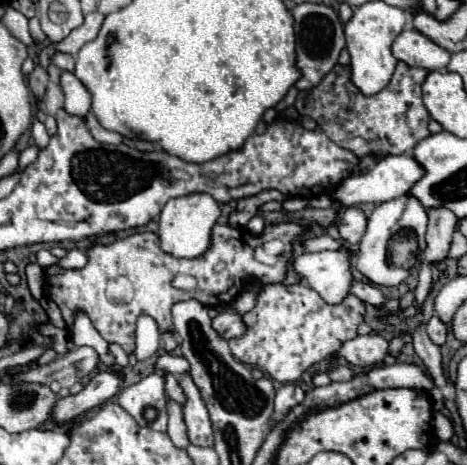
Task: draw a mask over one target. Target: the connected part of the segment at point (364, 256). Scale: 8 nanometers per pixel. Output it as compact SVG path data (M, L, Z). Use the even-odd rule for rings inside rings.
M400 196L380 204L368 218L368 228L358 244L356 268L374 286L400 286L414 270L418 256L418 242L426 234L426 210L412 196Z

